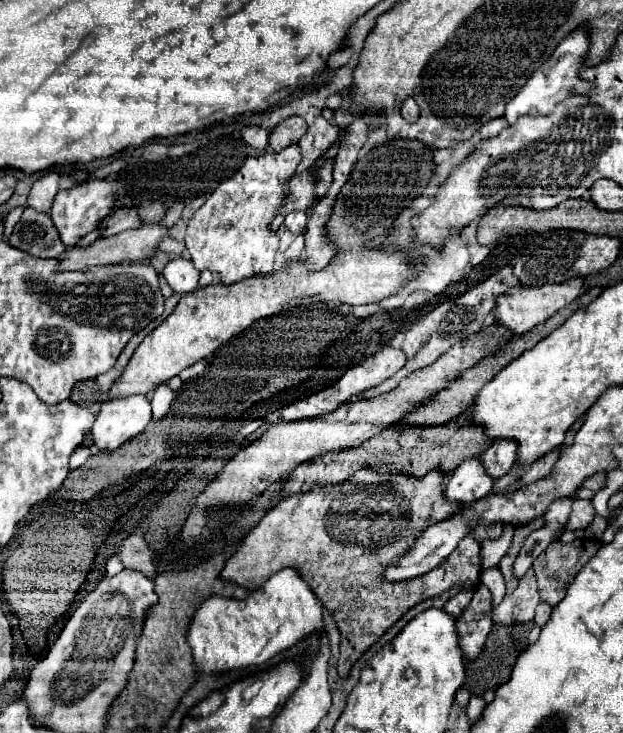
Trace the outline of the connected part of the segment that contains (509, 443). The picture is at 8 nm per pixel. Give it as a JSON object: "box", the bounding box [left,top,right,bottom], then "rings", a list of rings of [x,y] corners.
{"box":[481,439,517,479],"rings":[[[497,439],[485,451],[485,455],[481,455],[485,469],[493,479],[505,475],[511,469],[511,465],[515,463],[515,459],[517,459],[517,443],[513,439]]]}

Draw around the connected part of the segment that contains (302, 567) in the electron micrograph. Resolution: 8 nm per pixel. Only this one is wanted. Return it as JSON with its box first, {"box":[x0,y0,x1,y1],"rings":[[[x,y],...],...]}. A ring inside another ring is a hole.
{"box":[221,467,481,677],"rings":[[[363,467],[353,477],[335,485],[317,485],[279,501],[245,537],[243,545],[227,559],[221,571],[221,577],[253,589],[277,571],[295,567],[337,619],[341,629],[339,677],[349,677],[351,667],[411,607],[445,593],[453,585],[463,589],[477,587],[481,575],[481,545],[469,533],[461,541],[459,553],[453,553],[455,557],[451,555],[441,567],[411,581],[387,581],[383,575],[391,561],[401,559],[429,525],[459,513],[465,505],[445,499],[447,473],[439,469],[415,477]],[[403,509],[407,509],[407,515]],[[407,585],[411,589],[405,589]]]}

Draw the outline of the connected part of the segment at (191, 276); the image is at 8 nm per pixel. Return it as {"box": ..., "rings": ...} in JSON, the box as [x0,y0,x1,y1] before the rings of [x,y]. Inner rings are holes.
{"box":[163,257,199,295],"rings":[[[185,257],[171,259],[165,265],[163,275],[165,275],[167,283],[171,285],[171,289],[179,295],[193,291],[199,285],[199,271],[193,267],[193,261],[185,259]]]}

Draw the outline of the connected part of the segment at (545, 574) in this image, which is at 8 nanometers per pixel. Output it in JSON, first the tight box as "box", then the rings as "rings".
{"box":[533,539,601,607],"rings":[[[575,539],[567,545],[551,543],[533,563],[541,601],[551,607],[563,601],[567,587],[599,547],[601,543],[595,539]]]}

